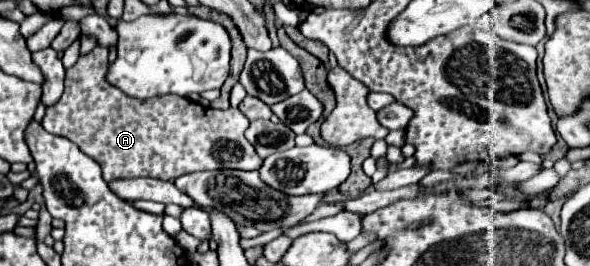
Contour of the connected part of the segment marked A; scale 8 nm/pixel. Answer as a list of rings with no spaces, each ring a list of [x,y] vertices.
[[[97,46],[93,52],[89,52],[87,56],[81,56],[77,60],[77,64],[73,68],[67,70],[67,76],[65,76],[65,92],[61,96],[61,100],[57,102],[57,106],[53,108],[47,108],[45,112],[45,118],[43,118],[43,128],[49,132],[49,134],[57,134],[57,136],[63,136],[67,140],[71,140],[73,144],[79,146],[81,152],[85,152],[87,156],[91,156],[103,170],[103,180],[105,182],[111,182],[111,180],[121,180],[121,178],[139,178],[139,176],[149,176],[149,178],[159,178],[159,180],[175,180],[179,178],[181,174],[189,174],[189,172],[197,172],[197,170],[219,170],[219,168],[235,168],[235,170],[259,170],[263,160],[257,156],[255,148],[251,146],[251,142],[245,138],[245,130],[249,128],[249,120],[237,110],[237,108],[229,108],[229,110],[215,110],[215,108],[203,108],[201,104],[197,102],[191,102],[189,98],[183,98],[183,96],[175,96],[175,94],[165,94],[165,96],[153,96],[153,98],[147,98],[147,100],[137,100],[137,98],[131,98],[127,96],[125,92],[121,92],[119,88],[111,86],[105,76],[107,76],[107,68],[109,68],[109,62],[107,62],[107,54],[109,50],[103,48],[103,46]]]

